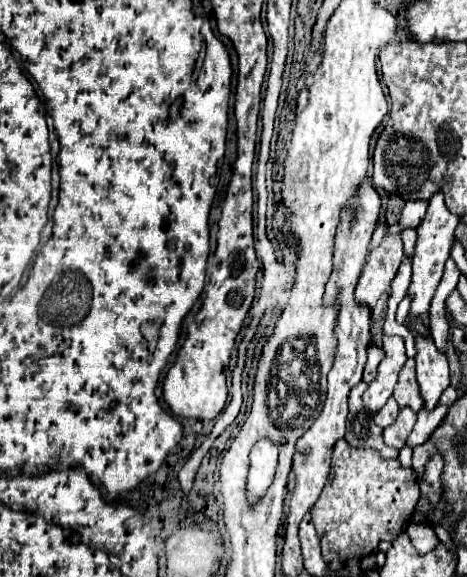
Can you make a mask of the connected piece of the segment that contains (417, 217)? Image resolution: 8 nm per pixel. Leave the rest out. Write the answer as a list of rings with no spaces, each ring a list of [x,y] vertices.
[[[409,200],[399,218],[401,228],[415,228],[423,220],[427,204],[429,204],[427,200]]]

